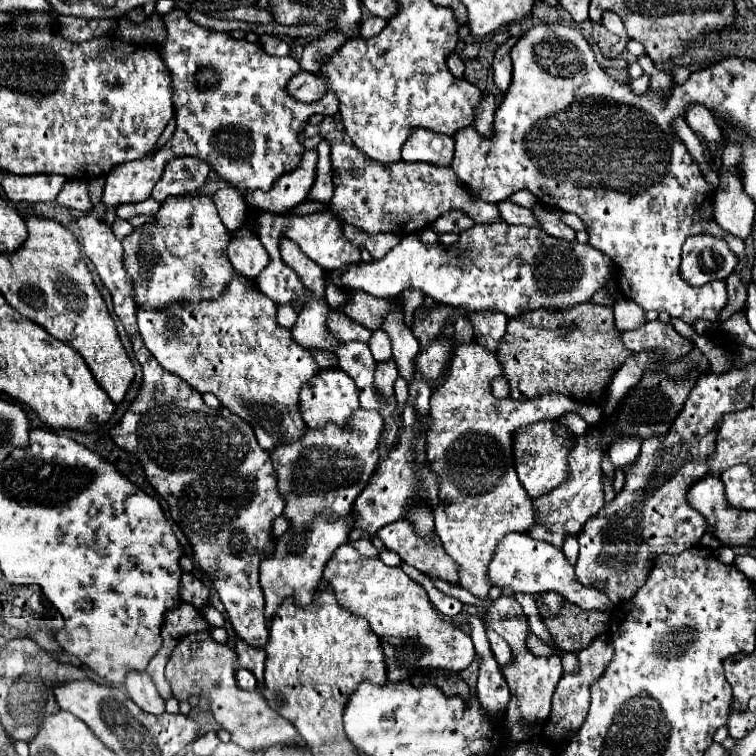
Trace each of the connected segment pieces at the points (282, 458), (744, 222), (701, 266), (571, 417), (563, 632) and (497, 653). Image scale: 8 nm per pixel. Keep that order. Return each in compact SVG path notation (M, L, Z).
M359 410L355 414L357 430L335 430L335 426L327 426L327 430L305 430L305 436L291 446L279 446L271 450L271 460L279 478L279 492L285 498L285 516L291 518L291 530L281 534L275 540L275 550L271 558L263 558L261 562L261 588L265 592L265 620L271 620L285 598L293 598L297 606L305 608L313 602L317 586L321 582L323 566L327 558L335 552L335 546L347 542L347 522L343 522L343 514L347 514L347 506L355 500L355 494L363 490L369 482L375 462L379 460L377 442L383 430L383 418L379 414L371 414L371 410Z
M721 166L719 186L715 190L715 220L719 226L739 238L749 238L755 206L743 192L739 166Z
M711 234L687 238L681 258L681 276L695 286L703 286L713 280L725 280L739 262L729 244Z
M567 414L567 416L561 418L561 422L563 422L569 430L573 430L577 436L581 436L581 434L585 432L585 428L587 428L587 424L583 422L583 418L579 418L577 414Z
M543 594L533 596L539 608L539 614L561 652L575 652L583 646L589 646L593 638L609 630L609 614L599 610L583 610L577 604L563 598L563 604L557 614L553 614L543 602Z
M487 630L487 638L489 638L489 644L491 644L491 650L493 650L493 656L495 660L505 666L511 662L511 648L507 646L507 642L493 630Z

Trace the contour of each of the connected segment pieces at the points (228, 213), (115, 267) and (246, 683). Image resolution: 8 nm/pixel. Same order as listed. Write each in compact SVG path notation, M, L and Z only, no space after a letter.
M233 186L229 188L223 188L219 190L215 196L213 196L213 202L217 204L217 210L219 210L219 216L223 220L223 224L231 230L239 230L245 222L247 222L247 212L249 212L249 206L245 202L245 198L241 196L241 192Z
M91 214L85 216L85 218L79 218L77 222L79 222L81 236L83 236L83 250L85 250L87 258L95 264L97 274L101 276L105 288L111 292L111 296L113 296L113 306L115 306L113 310L115 310L117 318L125 324L125 330L127 330L131 336L137 336L137 334L139 334L137 326L135 326L135 324L137 324L137 320L135 320L137 308L135 308L135 302L133 302L131 280L127 278L127 274L125 274L125 270L123 270L123 260L121 260L121 258L123 258L123 246L121 246L121 242L115 238L111 226L107 226L107 224L105 224L103 220L99 220L99 218L91 218Z
M239 668L235 676L237 676L237 684L239 684L243 690L255 690L255 688L257 688L257 680L255 680L255 676L253 676L249 670Z

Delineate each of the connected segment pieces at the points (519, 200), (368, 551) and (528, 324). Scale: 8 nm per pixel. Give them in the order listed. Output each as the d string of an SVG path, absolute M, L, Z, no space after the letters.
M519 190L511 196L511 200L517 204L517 206L523 206L523 208L531 208L535 204L535 196L527 190Z
M359 538L353 542L353 546L355 546L355 550L359 550L359 554L365 554L365 556L377 556L379 554L379 550L371 544L369 538Z
M593 302L573 306L571 310L535 310L523 314L523 318L513 318L497 350L497 360L511 384L513 400L555 392L575 402L599 406L607 396L613 374L629 356L631 350L627 350L621 334L615 330L611 306Z

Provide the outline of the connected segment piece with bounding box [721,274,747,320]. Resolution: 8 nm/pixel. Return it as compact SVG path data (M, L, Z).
M731 274L727 280L727 292L729 292L729 302L723 310L723 318L721 320L727 320L731 318L735 312L743 310L745 308L745 300L747 300L747 290L745 290L745 282L741 280L739 274Z

